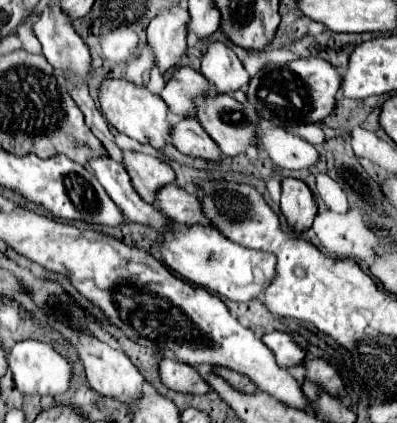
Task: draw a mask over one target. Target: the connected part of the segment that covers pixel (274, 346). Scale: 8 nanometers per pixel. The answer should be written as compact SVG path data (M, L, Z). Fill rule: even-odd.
M275 330L271 334L265 334L263 342L273 350L279 366L293 368L293 366L301 366L305 360L305 350L287 332Z

